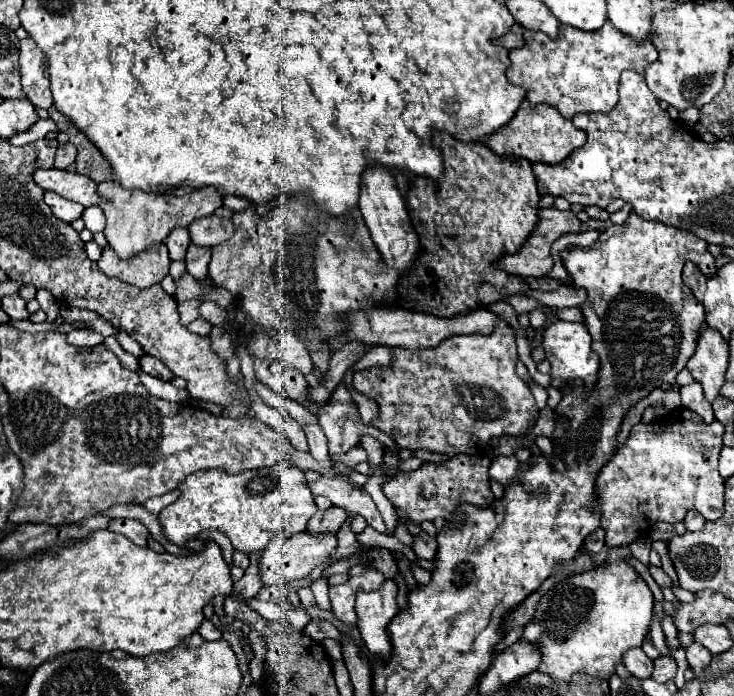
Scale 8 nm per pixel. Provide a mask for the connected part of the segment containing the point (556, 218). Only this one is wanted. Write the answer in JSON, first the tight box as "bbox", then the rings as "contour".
{"bbox":[499,206,581,278],"contour":[[[555,206],[553,208],[543,208],[539,212],[539,224],[535,228],[535,232],[531,232],[529,240],[523,244],[523,250],[519,254],[507,254],[499,260],[499,268],[509,272],[509,274],[517,274],[517,276],[523,276],[523,278],[541,278],[541,276],[547,276],[551,270],[553,270],[553,256],[551,256],[551,244],[563,236],[563,234],[579,234],[581,232],[581,220],[577,218],[575,212],[567,210],[567,212],[561,212],[557,210]]]}

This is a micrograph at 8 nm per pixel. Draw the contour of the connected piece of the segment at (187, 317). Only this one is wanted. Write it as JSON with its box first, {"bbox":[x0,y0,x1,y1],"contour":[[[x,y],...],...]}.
{"bbox":[179,300,201,326],"contour":[[[187,300],[187,302],[181,302],[181,304],[179,304],[180,323],[182,325],[187,326],[197,319],[197,316],[199,316],[199,312],[197,312],[199,302],[201,302],[201,300]]]}

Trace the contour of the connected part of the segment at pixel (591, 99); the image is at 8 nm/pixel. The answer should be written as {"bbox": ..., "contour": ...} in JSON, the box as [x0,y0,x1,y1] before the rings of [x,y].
{"bbox":[507,22,657,118],"contour":[[[611,22],[599,32],[579,32],[579,28],[571,28],[561,24],[559,28],[559,38],[551,40],[543,32],[527,32],[525,40],[527,44],[523,48],[511,50],[511,66],[507,68],[507,78],[511,84],[523,86],[527,90],[527,100],[537,106],[537,104],[547,104],[557,108],[565,118],[573,118],[579,112],[611,112],[619,100],[619,94],[613,98],[613,90],[617,92],[619,88],[619,74],[623,70],[635,70],[643,72],[657,58],[657,52],[653,52],[653,44],[635,44],[627,34],[619,32]]]}

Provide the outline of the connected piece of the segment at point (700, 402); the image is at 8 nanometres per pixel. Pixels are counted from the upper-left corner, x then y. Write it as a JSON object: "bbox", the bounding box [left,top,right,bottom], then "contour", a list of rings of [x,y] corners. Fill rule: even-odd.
{"bbox":[679,382,715,424],"contour":[[[693,382],[689,386],[681,386],[679,388],[679,396],[681,396],[681,404],[689,410],[693,410],[695,414],[699,414],[703,418],[705,424],[711,424],[715,420],[713,416],[713,410],[711,410],[711,404],[705,400],[703,396],[703,388]]]}

